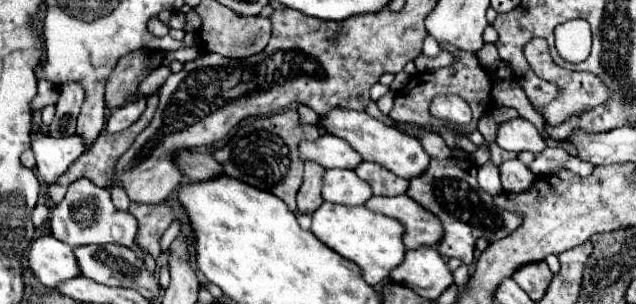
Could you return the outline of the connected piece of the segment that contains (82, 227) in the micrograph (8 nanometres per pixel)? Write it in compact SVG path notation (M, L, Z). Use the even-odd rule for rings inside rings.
M78 179L68 187L68 193L62 203L58 203L50 213L50 231L52 235L72 247L78 245L106 245L118 243L132 247L138 231L138 223L130 211L120 211L114 207L108 189L100 189L88 179Z

